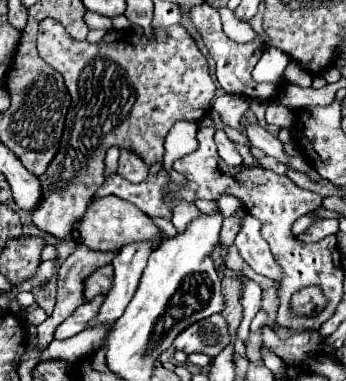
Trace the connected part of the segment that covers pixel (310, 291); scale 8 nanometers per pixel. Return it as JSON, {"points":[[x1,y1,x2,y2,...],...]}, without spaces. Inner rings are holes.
{"points":[[301,288,291,296,291,312,295,316,315,316,327,306,327,298,323,296,321,288]]}

